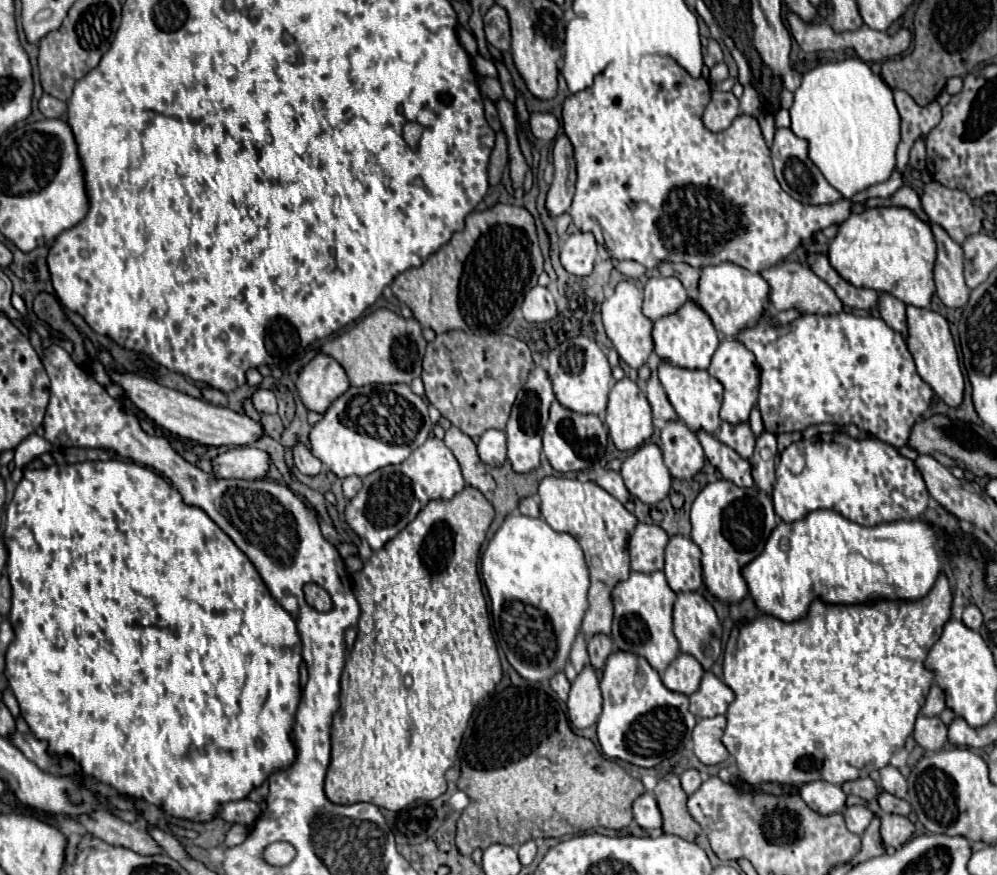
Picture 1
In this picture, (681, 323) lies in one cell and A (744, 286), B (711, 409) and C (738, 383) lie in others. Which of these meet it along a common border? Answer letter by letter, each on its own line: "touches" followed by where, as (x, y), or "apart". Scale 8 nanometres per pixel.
A: touches (707, 315)
B: touches (682, 366)
C: touches (714, 352)

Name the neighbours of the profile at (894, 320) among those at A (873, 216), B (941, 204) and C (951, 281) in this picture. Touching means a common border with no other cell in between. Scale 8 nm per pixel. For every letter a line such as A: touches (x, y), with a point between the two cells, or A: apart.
A: touches (893, 296)
B: apart
C: apart

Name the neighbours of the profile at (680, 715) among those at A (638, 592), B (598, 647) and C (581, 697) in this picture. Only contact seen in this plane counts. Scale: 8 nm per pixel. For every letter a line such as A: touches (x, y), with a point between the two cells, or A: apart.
A: touches (641, 656)
B: touches (606, 658)
C: touches (602, 699)

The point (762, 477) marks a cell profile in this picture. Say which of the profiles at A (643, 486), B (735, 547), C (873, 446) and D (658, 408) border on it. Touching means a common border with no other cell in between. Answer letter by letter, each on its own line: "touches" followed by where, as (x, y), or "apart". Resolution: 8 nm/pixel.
A: apart
B: touches (762, 490)
C: touches (774, 478)
D: apart

